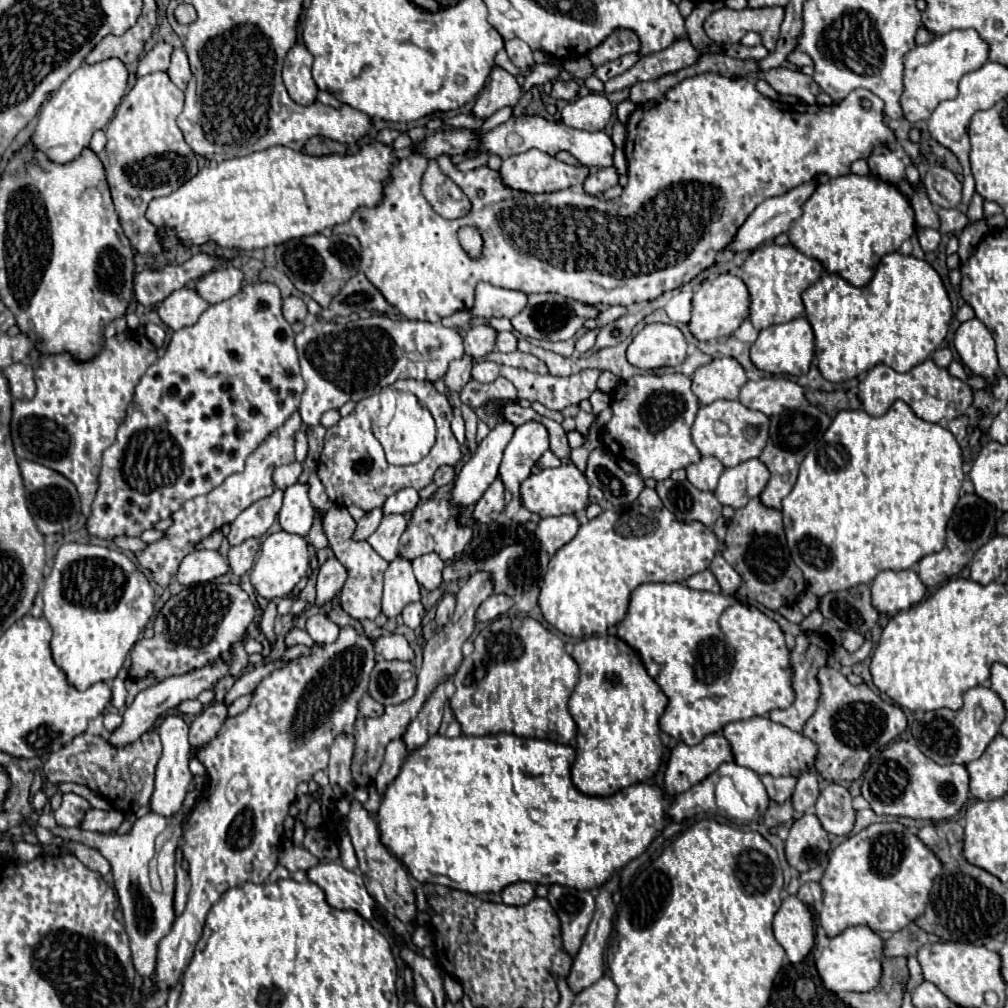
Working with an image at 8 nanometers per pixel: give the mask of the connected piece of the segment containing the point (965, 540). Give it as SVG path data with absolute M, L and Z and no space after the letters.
M964 494L958 500L954 514L948 522L948 536L946 536L944 550L940 550L936 554L928 554L918 562L916 572L918 572L920 580L928 588L932 588L932 586L938 586L938 584L946 582L948 578L956 576L972 560L974 552L980 546L984 546L984 542L988 542L992 536L994 536L994 508L992 508L992 504L988 504L986 500L982 500L976 494Z

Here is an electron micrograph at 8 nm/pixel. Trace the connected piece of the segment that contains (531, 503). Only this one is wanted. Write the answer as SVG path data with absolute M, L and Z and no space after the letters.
M564 464L558 468L546 468L538 474L530 474L520 488L522 494L522 506L526 506L530 512L538 514L540 518L548 516L562 516L562 514L576 514L588 506L588 490L590 484L574 464Z

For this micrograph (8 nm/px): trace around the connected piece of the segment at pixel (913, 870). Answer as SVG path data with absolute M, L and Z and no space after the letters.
M900 822L872 824L862 832L848 836L840 846L832 850L830 864L820 880L824 890L824 908L818 916L820 926L826 930L830 938L844 932L850 926L860 926L860 924L870 926L880 934L898 932L906 928L910 922L914 922L920 914L924 914L932 882L940 874L940 870L942 870L942 862L906 826L902 826Z

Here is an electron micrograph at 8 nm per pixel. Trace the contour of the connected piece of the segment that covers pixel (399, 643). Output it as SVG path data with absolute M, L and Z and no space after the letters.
M388 634L374 640L376 656L382 656L386 660L412 660L414 652L408 646L408 640L400 634Z

